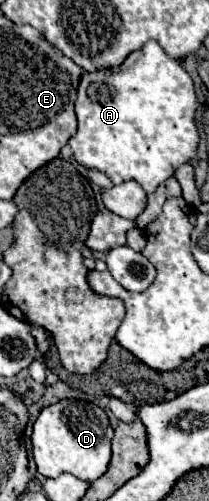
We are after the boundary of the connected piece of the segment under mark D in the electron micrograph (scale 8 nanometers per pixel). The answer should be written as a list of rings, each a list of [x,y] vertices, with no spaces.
[[[60,400],[40,412],[32,432],[32,452],[38,472],[46,478],[58,478],[70,472],[82,480],[94,482],[108,470],[110,440],[114,430],[106,412],[86,400]]]

